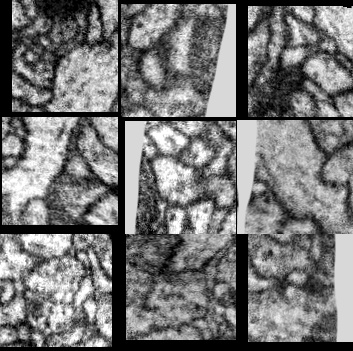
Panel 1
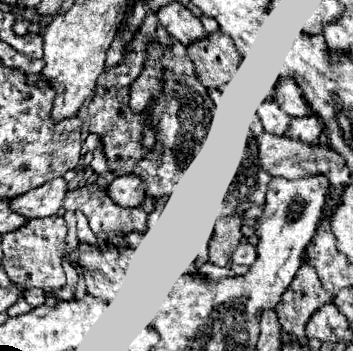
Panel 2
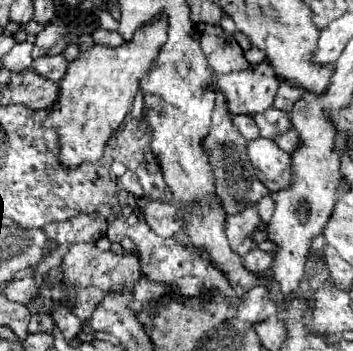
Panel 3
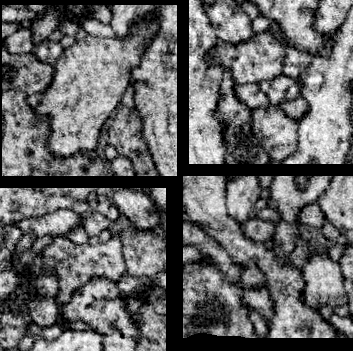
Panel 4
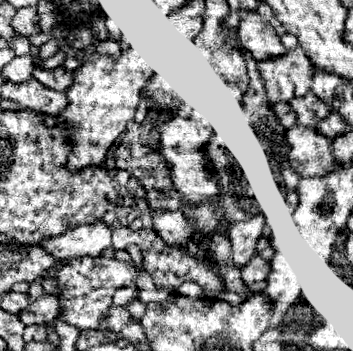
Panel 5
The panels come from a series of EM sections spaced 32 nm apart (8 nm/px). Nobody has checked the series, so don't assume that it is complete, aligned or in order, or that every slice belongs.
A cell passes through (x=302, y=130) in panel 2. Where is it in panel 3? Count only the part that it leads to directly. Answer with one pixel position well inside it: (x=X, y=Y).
(x=288, y=142)

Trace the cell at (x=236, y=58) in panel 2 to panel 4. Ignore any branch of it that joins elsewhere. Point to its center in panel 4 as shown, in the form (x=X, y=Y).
(x=260, y=60)

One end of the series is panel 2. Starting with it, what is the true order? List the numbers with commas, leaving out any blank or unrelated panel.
2, 1, 5, 3, 4

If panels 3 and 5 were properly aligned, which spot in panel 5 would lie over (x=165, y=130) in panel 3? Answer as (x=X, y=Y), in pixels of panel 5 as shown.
(x=170, y=136)

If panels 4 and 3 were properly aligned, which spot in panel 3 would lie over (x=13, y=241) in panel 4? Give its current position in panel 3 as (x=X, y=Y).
(x=36, y=244)

